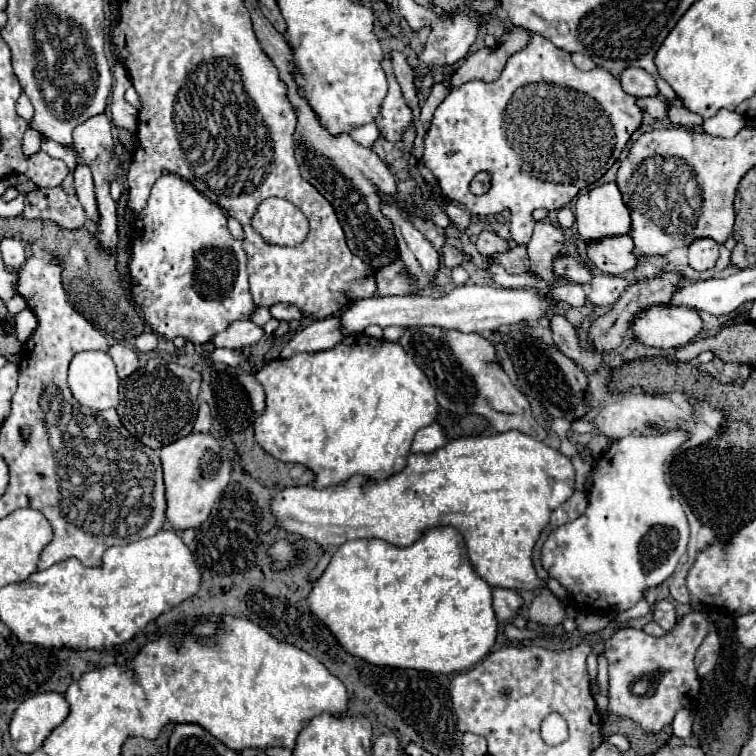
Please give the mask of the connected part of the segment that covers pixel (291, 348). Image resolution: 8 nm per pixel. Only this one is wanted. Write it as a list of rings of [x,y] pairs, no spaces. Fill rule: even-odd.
[[[327,316],[327,318],[315,320],[313,324],[309,324],[301,332],[297,332],[281,350],[281,358],[291,358],[299,352],[319,352],[325,348],[325,338],[331,342],[341,340],[339,316]]]

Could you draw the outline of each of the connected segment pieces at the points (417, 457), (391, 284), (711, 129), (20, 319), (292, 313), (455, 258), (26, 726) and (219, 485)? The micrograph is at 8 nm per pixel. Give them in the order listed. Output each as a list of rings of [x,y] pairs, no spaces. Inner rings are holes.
[[[509,430],[487,438],[459,438],[433,454],[409,454],[407,466],[385,480],[371,480],[357,474],[327,488],[283,488],[271,498],[271,512],[277,528],[313,540],[323,550],[333,550],[349,540],[359,538],[381,538],[395,546],[409,546],[415,542],[415,532],[425,532],[425,528],[435,526],[453,526],[461,530],[465,542],[469,544],[469,560],[475,572],[481,574],[481,578],[485,578],[491,586],[511,590],[541,590],[545,588],[545,582],[537,576],[533,566],[533,548],[539,540],[539,534],[549,524],[551,512],[567,502],[573,492],[575,468],[567,456],[563,456],[559,450],[553,450],[545,442],[529,438],[517,430]]]
[[[383,202],[381,206],[383,214],[393,222],[395,226],[395,236],[397,236],[397,246],[399,246],[399,258],[397,262],[385,266],[383,270],[379,270],[375,274],[377,280],[377,294],[413,294],[415,290],[425,288],[425,284],[433,278],[433,274],[437,272],[441,258],[439,252],[423,238],[423,234],[419,230],[415,230],[415,226],[411,224],[411,220],[407,220],[407,216],[403,216],[401,210],[397,210],[395,206],[389,206],[387,202]]]
[[[719,110],[715,116],[705,118],[703,120],[703,130],[711,136],[719,136],[719,138],[733,138],[743,126],[745,120],[743,116],[739,116],[737,112],[731,110]]]
[[[27,308],[27,310],[23,310],[15,317],[15,324],[18,340],[25,343],[29,336],[33,334],[33,330],[35,330],[37,318],[35,318],[35,314],[33,314],[33,312]]]
[[[273,304],[269,308],[269,312],[271,312],[271,318],[275,318],[275,320],[291,322],[291,320],[301,318],[301,312],[295,306],[291,306],[291,304]]]
[[[445,244],[443,248],[441,248],[441,258],[443,258],[443,266],[445,268],[453,268],[453,266],[457,266],[457,264],[461,264],[463,260],[469,260],[469,256],[465,256],[465,254],[461,254],[457,248],[449,248],[449,244]]]
[[[43,692],[25,700],[13,714],[9,724],[9,734],[13,746],[23,752],[31,754],[69,716],[69,704],[63,694],[59,692]]]
[[[191,432],[189,436],[161,448],[161,464],[165,476],[167,520],[175,530],[197,528],[207,520],[231,478],[231,464],[223,458],[219,440],[209,432]]]

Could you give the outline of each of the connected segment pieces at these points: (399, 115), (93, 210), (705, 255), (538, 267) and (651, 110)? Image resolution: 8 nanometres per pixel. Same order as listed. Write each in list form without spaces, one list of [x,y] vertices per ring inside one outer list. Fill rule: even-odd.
[[[385,58],[381,62],[381,66],[383,66],[385,74],[387,74],[387,80],[389,80],[389,92],[387,92],[387,98],[381,104],[381,112],[379,112],[379,116],[375,120],[375,124],[379,126],[383,138],[387,138],[389,142],[397,142],[397,140],[401,140],[403,132],[411,124],[413,114],[411,114],[409,106],[405,104],[405,100],[401,96],[401,88],[399,88],[399,84],[395,80],[391,60]]]
[[[77,166],[77,170],[73,172],[75,176],[75,190],[77,190],[77,198],[81,200],[87,218],[93,226],[97,226],[99,222],[99,210],[97,210],[97,198],[93,196],[95,186],[93,186],[93,178],[91,178],[91,170],[87,166]]]
[[[711,238],[695,240],[689,246],[689,266],[697,272],[711,270],[717,262],[717,256],[719,256],[719,244]]]
[[[543,220],[535,224],[531,242],[527,244],[527,254],[531,262],[531,270],[541,276],[543,280],[559,280],[553,274],[551,260],[557,256],[559,248],[563,246],[563,234],[559,228],[555,228],[551,222]]]
[[[653,96],[653,98],[637,98],[637,106],[643,112],[651,114],[653,118],[657,118],[657,120],[667,118],[667,104],[661,98],[657,98],[657,96]]]

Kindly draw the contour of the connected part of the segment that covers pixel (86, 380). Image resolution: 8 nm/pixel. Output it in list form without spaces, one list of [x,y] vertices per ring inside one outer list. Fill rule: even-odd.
[[[79,352],[69,366],[69,388],[73,398],[91,408],[107,410],[119,404],[119,378],[107,352]]]

